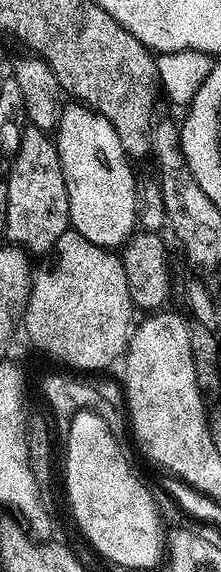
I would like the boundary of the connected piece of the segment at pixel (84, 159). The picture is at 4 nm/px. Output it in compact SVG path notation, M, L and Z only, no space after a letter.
M83 103L68 104L60 110L54 140L62 163L62 175L66 179L70 225L78 235L90 239L90 243L112 251L123 246L137 228L138 177L132 174L133 162L124 152L118 131L110 127L108 120Z

